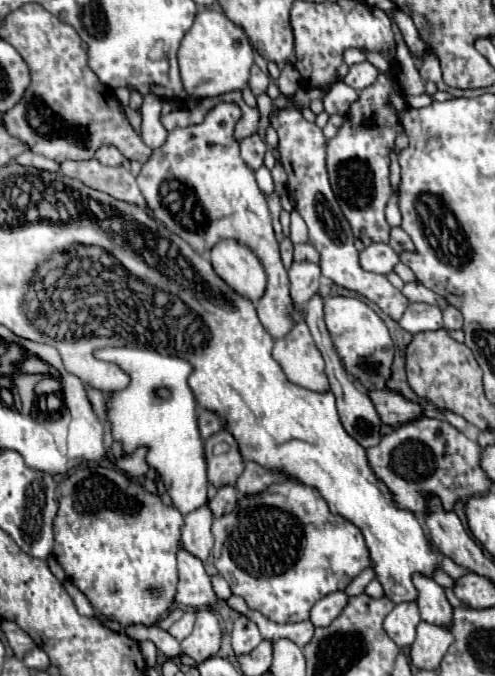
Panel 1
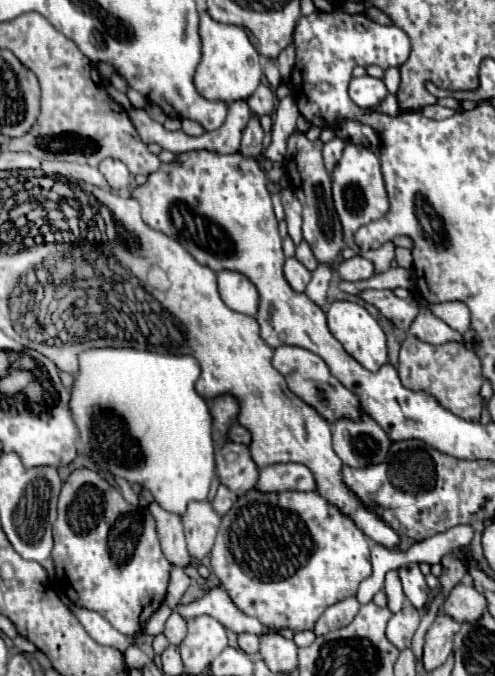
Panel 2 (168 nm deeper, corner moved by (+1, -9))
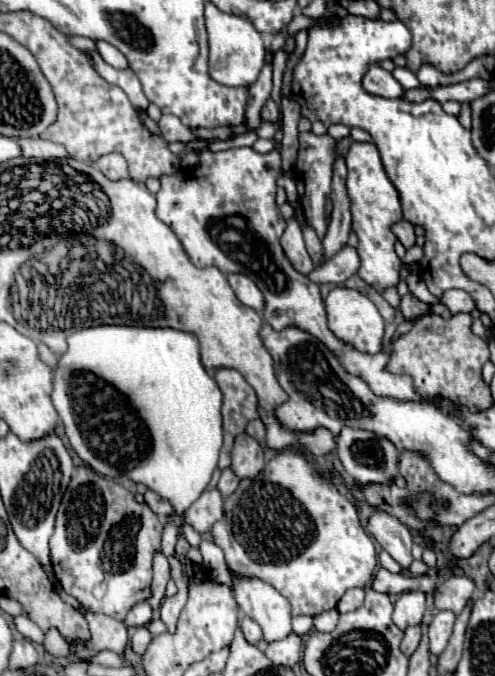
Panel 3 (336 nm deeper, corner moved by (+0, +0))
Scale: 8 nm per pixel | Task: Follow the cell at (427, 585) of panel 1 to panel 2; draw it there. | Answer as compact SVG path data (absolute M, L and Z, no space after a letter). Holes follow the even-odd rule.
M418 563L402 565L398 569L398 575L400 575L402 587L404 587L404 595L408 597L408 601L418 611L424 611L424 607L428 605L428 599L430 599L430 589L428 589L428 585L424 581L424 575L418 569Z

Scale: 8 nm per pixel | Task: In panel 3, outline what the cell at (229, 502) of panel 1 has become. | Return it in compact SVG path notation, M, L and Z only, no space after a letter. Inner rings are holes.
M225 468L225 470L221 472L221 480L219 480L219 484L217 484L217 490L221 492L223 498L229 498L229 494L235 492L237 484L239 484L239 478L233 474L231 468Z

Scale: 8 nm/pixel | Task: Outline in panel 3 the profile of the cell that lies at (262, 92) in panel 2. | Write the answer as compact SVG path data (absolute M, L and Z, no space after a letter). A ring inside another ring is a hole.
M269 98L269 100L265 102L265 106L263 106L261 118L263 118L263 120L269 120L269 122L277 122L277 116L279 116L279 108L277 108L277 104Z

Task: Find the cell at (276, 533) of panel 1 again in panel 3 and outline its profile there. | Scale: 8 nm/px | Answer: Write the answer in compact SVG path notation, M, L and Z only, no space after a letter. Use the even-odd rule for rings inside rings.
M291 450L279 452L263 472L239 482L239 488L225 500L225 518L211 530L215 544L219 544L225 554L229 570L237 570L237 574L245 574L245 578L261 578L271 584L291 602L293 616L317 616L335 608L349 588L365 588L367 580L373 578L377 564L373 540L361 526L353 502L341 494L333 482L317 476L313 470L315 468L301 454L293 454ZM251 494L257 498L255 518L253 506L247 504Z

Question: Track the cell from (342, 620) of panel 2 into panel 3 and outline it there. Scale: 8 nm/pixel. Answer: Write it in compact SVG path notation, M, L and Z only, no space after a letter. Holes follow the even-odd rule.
M353 588L353 590L347 590L345 596L341 598L341 602L337 602L337 610L339 614L347 614L351 610L357 610L361 604L363 604L363 588Z

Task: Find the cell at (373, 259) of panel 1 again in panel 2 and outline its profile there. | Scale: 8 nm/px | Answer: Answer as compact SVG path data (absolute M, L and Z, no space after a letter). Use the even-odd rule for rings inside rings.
M360 255L340 261L336 269L336 281L362 281L362 279L370 279L372 275L374 275L372 263L368 263Z

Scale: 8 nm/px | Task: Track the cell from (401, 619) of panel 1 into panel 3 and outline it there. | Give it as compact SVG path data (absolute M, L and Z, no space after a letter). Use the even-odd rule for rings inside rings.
M405 592L395 602L393 622L397 628L405 630L409 626L417 626L425 612L425 594L421 592Z

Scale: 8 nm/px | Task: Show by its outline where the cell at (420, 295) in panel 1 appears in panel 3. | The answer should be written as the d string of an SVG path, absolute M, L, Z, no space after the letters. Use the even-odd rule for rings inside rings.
M447 290L441 296L441 304L445 304L451 310L451 314L471 312L475 308L475 302L471 300L471 296L465 290Z

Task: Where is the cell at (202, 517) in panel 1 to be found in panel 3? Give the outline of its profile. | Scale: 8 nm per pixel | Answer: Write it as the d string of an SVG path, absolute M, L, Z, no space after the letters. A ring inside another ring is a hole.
M217 488L205 490L189 510L183 512L183 522L195 528L199 534L207 534L211 526L223 518L223 498Z

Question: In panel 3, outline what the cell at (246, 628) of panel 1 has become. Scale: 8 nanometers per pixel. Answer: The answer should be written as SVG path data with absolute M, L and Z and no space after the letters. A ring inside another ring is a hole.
M247 616L241 620L241 630L243 630L245 640L247 640L249 644L257 644L257 642L263 638L259 624L257 624L257 622L253 622L253 620L251 620L251 618L247 618Z

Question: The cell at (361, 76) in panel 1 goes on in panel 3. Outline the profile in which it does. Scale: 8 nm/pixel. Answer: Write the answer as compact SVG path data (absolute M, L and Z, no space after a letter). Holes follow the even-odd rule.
M373 64L365 72L363 88L373 96L383 96L383 98L401 98L403 94L401 84L391 76L391 72L383 70L379 64Z

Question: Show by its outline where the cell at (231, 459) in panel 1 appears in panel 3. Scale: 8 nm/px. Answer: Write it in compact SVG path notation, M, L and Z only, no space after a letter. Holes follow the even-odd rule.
M239 434L231 450L231 470L239 478L253 478L263 470L263 466L263 446L255 438Z

